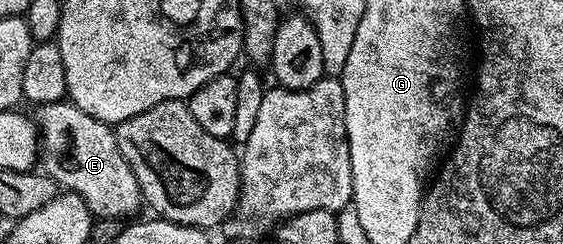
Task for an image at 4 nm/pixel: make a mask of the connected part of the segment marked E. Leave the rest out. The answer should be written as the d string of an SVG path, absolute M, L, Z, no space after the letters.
M70 100L36 106L34 112L34 121L40 136L38 162L43 173L53 178L57 187L77 194L88 205L88 211L100 220L124 220L127 214L134 213L142 206L138 180L130 164L126 164L116 143L115 129L109 123L82 112Z

